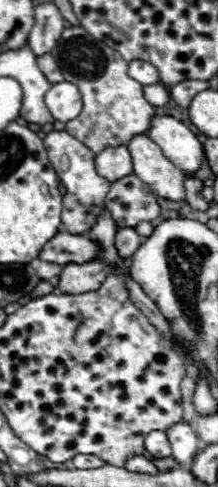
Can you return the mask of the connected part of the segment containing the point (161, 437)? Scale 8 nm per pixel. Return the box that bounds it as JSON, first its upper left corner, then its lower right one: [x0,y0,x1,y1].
[145,431,171,457]

